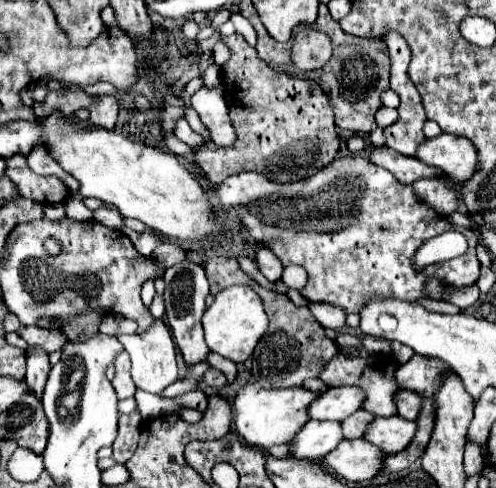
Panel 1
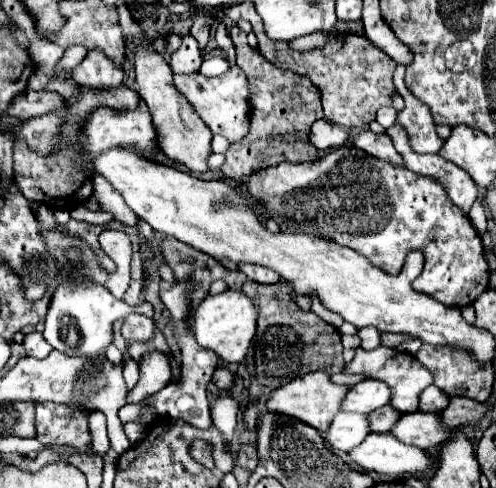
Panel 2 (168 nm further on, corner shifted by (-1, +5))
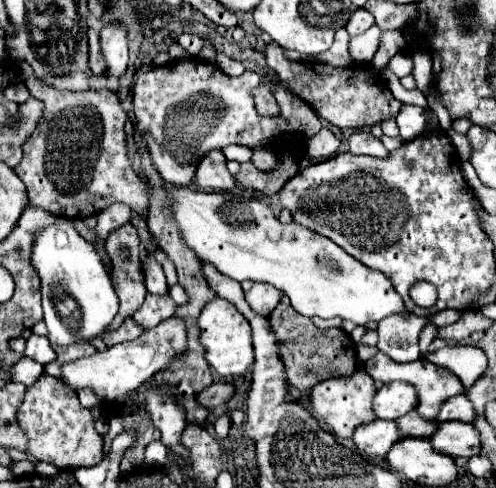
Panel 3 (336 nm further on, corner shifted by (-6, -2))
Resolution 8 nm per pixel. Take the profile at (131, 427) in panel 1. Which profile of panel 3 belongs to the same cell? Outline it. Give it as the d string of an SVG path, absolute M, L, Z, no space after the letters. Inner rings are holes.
M148 293L146 295L146 301L144 305L134 313L134 321L144 327L144 329L150 329L150 327L156 327L160 321L172 317L176 309L176 303L166 295L166 297L160 297L160 295L152 295Z

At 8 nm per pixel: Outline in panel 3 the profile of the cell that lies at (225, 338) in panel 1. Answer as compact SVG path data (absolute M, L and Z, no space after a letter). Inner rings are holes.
M220 297L206 303L206 307L198 317L198 327L200 327L200 343L206 349L206 359L220 375L224 377L242 375L254 363L250 323L232 303Z

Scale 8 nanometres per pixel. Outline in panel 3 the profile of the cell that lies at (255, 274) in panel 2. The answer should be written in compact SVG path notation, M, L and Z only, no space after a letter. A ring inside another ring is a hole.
M254 283L250 291L246 291L246 301L248 305L258 313L268 317L270 311L278 305L282 297L282 291L276 291L276 287L266 285L266 283Z

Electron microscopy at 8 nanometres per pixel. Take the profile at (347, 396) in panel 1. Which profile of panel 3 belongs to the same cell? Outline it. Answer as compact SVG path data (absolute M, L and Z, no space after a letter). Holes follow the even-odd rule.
M396 381L396 383L384 385L376 393L372 401L372 409L378 419L398 419L408 411L412 411L416 403L418 399L416 399L414 387L404 381Z

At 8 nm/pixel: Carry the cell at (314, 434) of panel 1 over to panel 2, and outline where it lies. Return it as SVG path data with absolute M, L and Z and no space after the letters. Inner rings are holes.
M341 412L335 416L331 428L325 434L325 442L333 450L349 452L355 446L359 446L367 434L371 434L369 428L369 416L367 414L351 414L351 412Z

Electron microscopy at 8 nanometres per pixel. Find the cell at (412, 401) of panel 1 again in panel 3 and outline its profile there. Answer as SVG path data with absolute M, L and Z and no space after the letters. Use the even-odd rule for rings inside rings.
M454 395L452 399L446 399L440 405L440 421L464 421L472 423L474 421L474 409L472 403L464 395Z

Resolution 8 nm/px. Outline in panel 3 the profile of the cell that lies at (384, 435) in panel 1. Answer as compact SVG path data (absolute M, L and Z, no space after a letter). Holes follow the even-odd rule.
M438 421L436 431L428 437L436 451L450 457L472 457L480 451L480 435L470 423Z

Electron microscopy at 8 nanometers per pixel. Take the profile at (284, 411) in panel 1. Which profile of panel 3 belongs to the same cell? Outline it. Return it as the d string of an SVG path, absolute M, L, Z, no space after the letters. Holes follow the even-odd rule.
M360 365L350 377L336 377L316 383L308 395L306 409L318 419L324 421L324 425L332 431L332 435L342 441L352 435L352 431L368 421L374 421L376 415L372 413L372 397L376 395L374 379L366 373L366 369Z

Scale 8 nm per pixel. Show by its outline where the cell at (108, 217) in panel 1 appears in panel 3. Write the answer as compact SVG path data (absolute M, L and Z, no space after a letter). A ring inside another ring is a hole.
M166 319L152 329L146 329L138 339L118 343L104 353L94 353L82 359L66 361L60 367L60 381L70 387L74 393L80 389L92 389L100 403L116 401L130 391L136 391L142 383L146 383L156 371L166 369L170 359L186 349L186 327L180 319Z

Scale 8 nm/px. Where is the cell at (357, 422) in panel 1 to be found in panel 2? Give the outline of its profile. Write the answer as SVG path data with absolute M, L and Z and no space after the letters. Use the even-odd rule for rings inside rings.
M393 406L379 408L379 410L375 410L375 412L369 416L369 420L371 420L371 430L373 430L373 432L389 432L401 416L403 416L403 414L401 414L397 408L393 408Z

